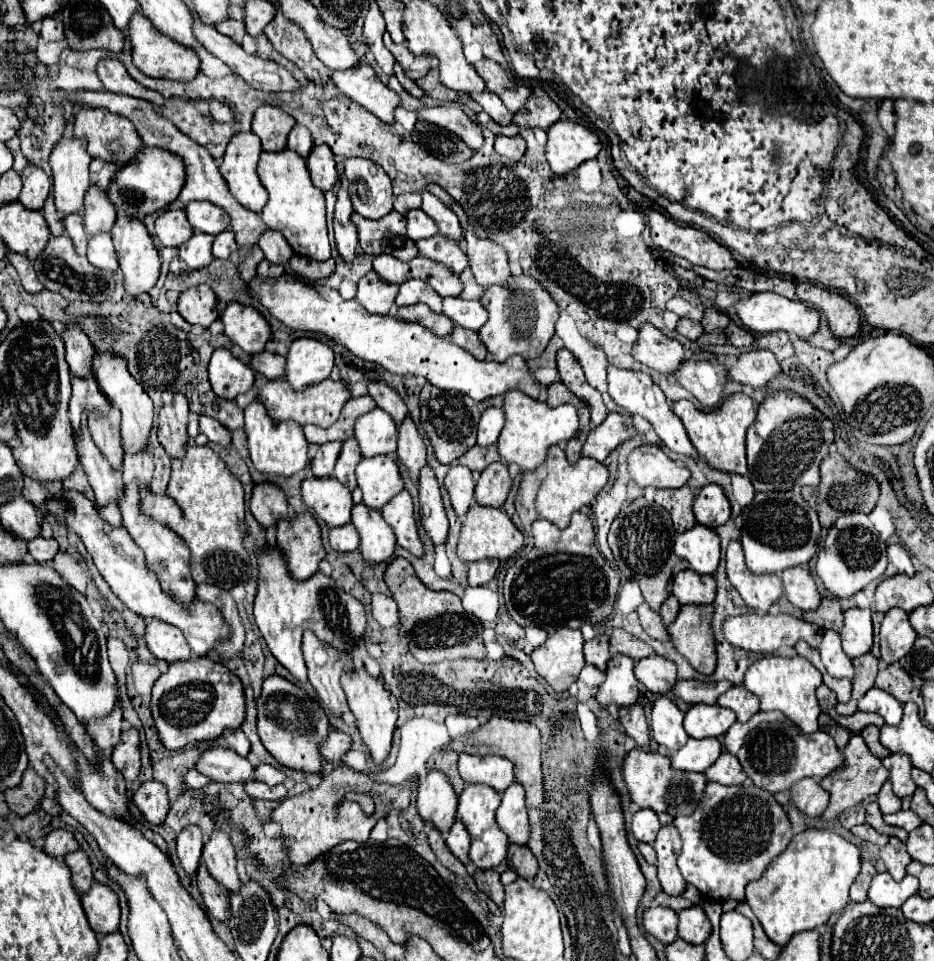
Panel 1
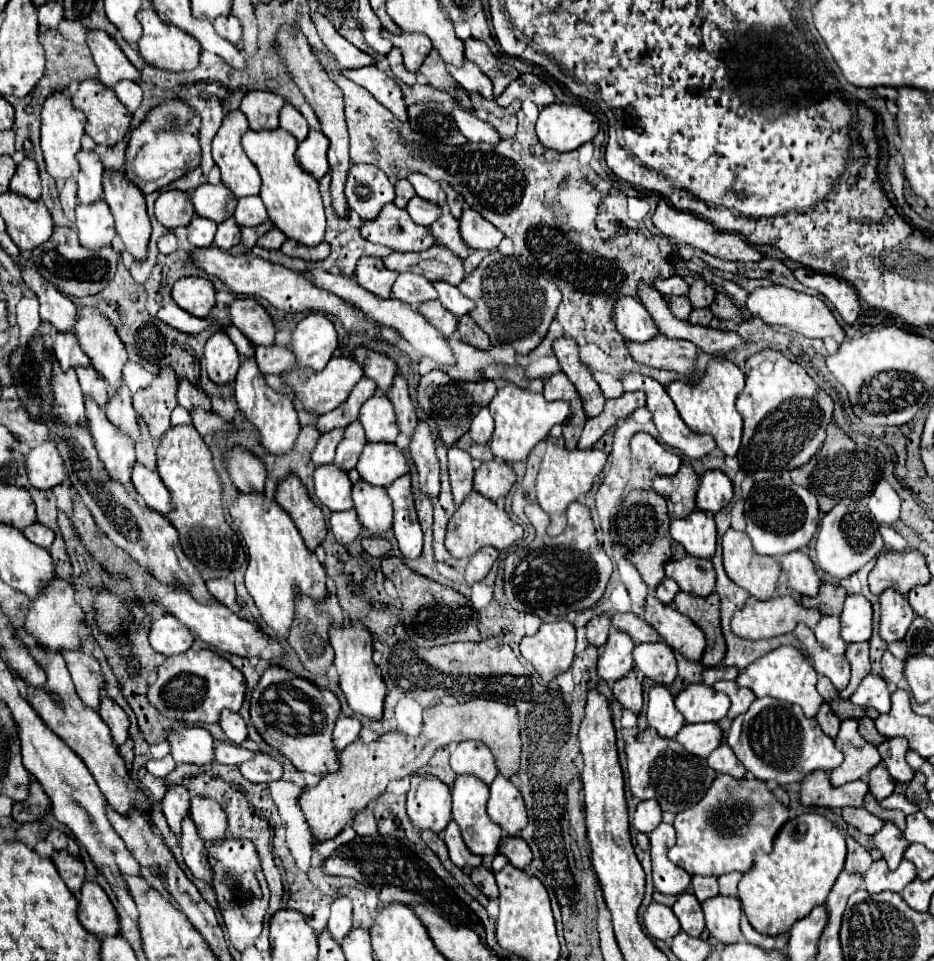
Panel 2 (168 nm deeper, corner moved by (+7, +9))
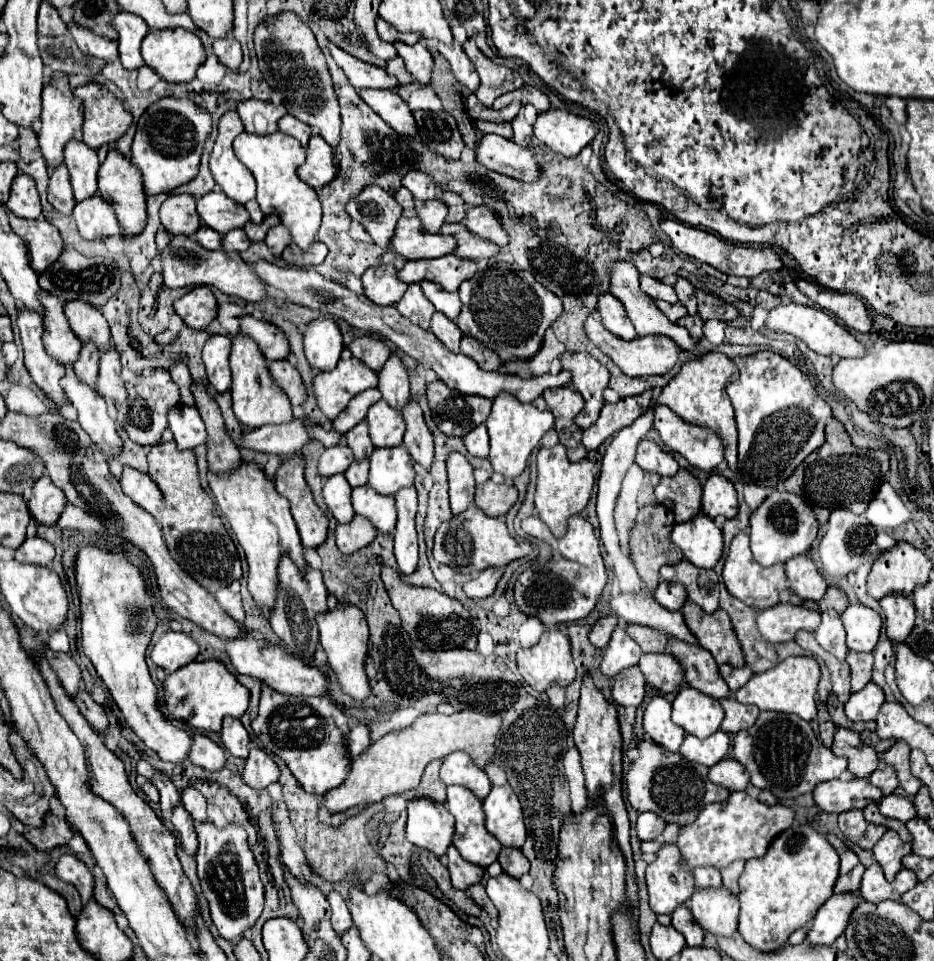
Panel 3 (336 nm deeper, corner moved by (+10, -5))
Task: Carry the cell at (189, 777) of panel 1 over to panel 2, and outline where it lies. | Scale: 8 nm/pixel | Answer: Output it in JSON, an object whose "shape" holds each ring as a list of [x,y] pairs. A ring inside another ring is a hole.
{"shape":[[[167,754],[165,758],[161,758],[161,760],[149,760],[147,762],[147,770],[153,774],[153,776],[157,776],[157,778],[165,778],[169,772],[173,772],[175,770],[175,760]]]}

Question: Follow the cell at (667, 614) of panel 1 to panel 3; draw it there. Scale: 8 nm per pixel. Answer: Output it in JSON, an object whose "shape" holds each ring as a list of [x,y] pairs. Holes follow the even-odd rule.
{"shape":[[[660,582],[660,586],[654,592],[654,598],[664,608],[680,610],[688,596],[686,596],[686,588],[682,588],[682,584],[678,584],[678,582]]]}

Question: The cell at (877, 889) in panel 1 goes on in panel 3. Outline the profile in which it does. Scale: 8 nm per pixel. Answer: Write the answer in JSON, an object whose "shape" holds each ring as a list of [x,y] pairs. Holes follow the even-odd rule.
{"shape":[[[874,862],[870,868],[866,868],[860,884],[862,898],[866,902],[882,902],[882,900],[900,900],[900,896],[914,888],[918,884],[918,878],[908,868],[902,868],[892,882],[884,880],[882,868],[878,862]]]}

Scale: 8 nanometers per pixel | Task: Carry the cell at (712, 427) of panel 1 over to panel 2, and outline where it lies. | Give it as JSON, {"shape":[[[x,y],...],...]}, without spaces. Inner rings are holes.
{"shape":[[[715,358],[709,362],[701,382],[691,384],[691,382],[677,380],[667,386],[667,394],[671,394],[671,400],[675,402],[679,416],[693,432],[709,434],[725,456],[735,456],[739,450],[741,432],[743,432],[743,420],[735,410],[735,400],[743,388],[745,388],[743,372],[733,362]]]}

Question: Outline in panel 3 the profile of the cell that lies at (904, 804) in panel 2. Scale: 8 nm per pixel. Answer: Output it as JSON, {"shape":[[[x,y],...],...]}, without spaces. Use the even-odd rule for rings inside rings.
{"shape":[[[890,794],[890,796],[884,796],[880,802],[878,802],[878,808],[884,816],[888,818],[896,818],[896,820],[902,820],[902,822],[908,822],[912,818],[916,818],[916,808],[912,804],[912,800],[908,798],[902,798],[898,794]]]}

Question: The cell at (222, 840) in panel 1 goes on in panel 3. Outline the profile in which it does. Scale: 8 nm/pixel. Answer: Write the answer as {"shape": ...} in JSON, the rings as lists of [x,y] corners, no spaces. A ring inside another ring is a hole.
{"shape":[[[188,786],[188,788],[182,790],[180,796],[182,796],[182,806],[190,812],[192,818],[196,818],[196,820],[206,820],[208,818],[206,816],[206,798],[196,788]]]}

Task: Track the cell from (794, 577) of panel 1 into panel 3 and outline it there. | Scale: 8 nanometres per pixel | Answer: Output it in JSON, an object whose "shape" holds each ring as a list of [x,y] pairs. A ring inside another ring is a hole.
{"shape":[[[808,554],[794,556],[786,562],[786,576],[788,576],[788,588],[794,590],[802,598],[820,600],[828,588],[826,580],[818,572],[816,564],[810,560]]]}

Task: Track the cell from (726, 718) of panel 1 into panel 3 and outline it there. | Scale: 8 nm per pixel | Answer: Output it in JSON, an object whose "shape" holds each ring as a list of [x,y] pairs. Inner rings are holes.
{"shape":[[[686,684],[672,702],[672,720],[688,734],[708,738],[720,730],[724,710],[716,698],[710,698]]]}

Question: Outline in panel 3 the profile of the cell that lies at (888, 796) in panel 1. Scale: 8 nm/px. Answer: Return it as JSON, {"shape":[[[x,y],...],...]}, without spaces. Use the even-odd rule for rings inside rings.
{"shape":[[[886,764],[886,766],[882,766],[882,768],[876,768],[876,770],[872,772],[872,776],[870,776],[870,782],[872,782],[874,786],[882,788],[884,796],[892,794],[892,792],[896,790],[896,786],[898,786],[896,772],[894,772],[894,768],[890,768],[888,764]]]}

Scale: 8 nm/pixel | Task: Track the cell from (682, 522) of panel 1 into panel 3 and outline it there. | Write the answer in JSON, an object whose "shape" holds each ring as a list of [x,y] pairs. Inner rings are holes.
{"shape":[[[680,468],[676,476],[664,476],[656,486],[656,498],[674,510],[676,522],[694,518],[700,512],[702,486],[688,470]]]}

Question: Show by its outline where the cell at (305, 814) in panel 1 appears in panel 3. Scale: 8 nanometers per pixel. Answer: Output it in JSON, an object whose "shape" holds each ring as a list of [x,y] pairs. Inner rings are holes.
{"shape":[[[472,710],[454,712],[454,714],[456,716],[444,716],[438,712],[422,714],[404,730],[382,736],[364,754],[352,758],[352,770],[348,778],[338,788],[330,790],[324,796],[328,810],[334,814],[358,804],[372,804],[372,802],[380,802],[386,796],[414,790],[420,784],[422,772],[428,762],[436,758],[444,758],[456,750],[466,752],[476,766],[484,768],[494,756],[494,740],[502,720],[498,716],[484,716]]]}

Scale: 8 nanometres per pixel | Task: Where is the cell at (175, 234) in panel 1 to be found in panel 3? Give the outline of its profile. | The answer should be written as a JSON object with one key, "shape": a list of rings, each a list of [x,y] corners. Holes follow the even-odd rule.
{"shape":[[[172,194],[160,208],[162,226],[170,234],[186,234],[192,236],[200,228],[196,200],[186,194]]]}

